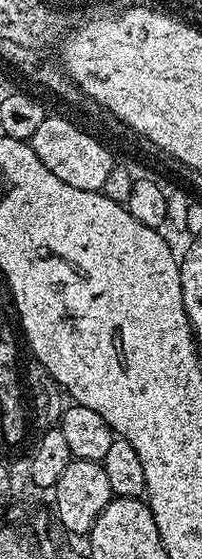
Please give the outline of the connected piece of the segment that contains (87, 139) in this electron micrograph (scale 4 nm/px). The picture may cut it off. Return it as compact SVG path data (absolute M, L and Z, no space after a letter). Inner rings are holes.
M46 114L43 125L35 129L31 140L33 152L59 177L59 181L67 181L75 189L84 191L101 191L103 181L107 181L111 169L115 166L113 155L104 147L106 145L97 135L85 132L72 119L64 114Z

